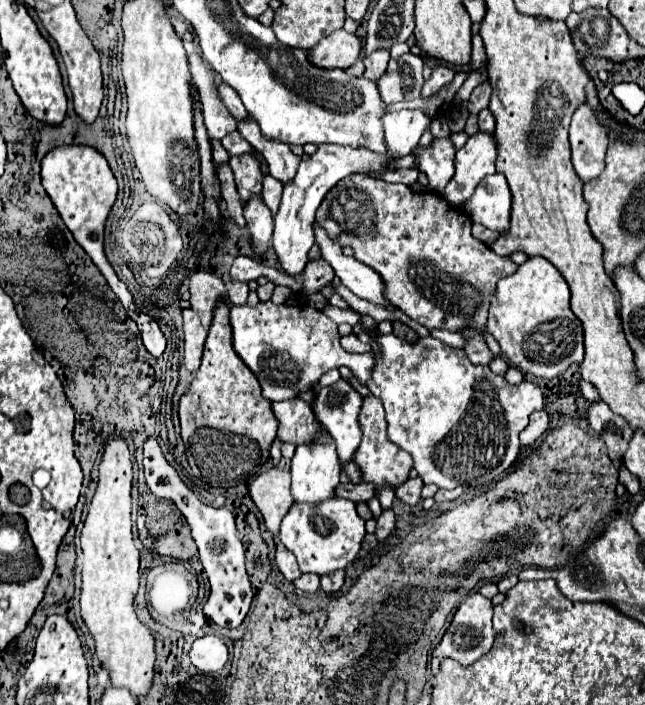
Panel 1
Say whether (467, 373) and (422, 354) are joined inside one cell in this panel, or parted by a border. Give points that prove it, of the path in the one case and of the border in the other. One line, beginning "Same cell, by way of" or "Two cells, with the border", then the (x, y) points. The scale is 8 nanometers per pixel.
Same cell, by way of (466, 379)

